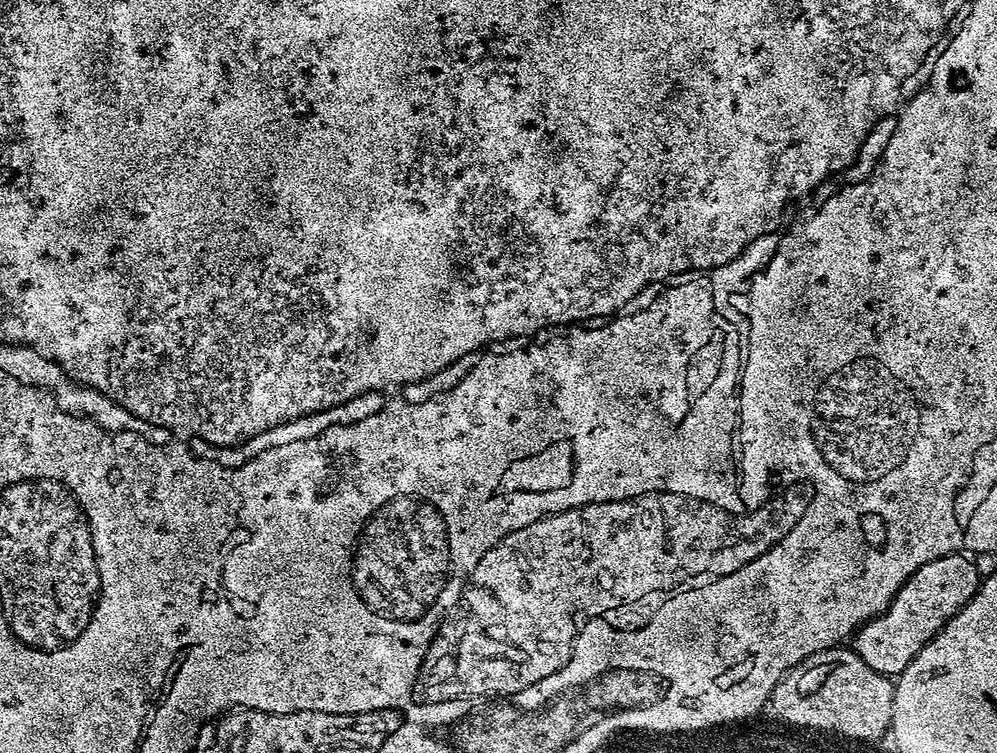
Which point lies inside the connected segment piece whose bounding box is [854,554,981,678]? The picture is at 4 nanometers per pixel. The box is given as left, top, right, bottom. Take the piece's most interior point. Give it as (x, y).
(932, 595)

